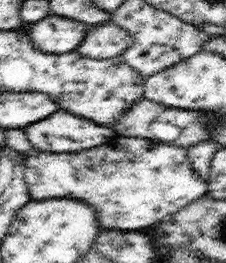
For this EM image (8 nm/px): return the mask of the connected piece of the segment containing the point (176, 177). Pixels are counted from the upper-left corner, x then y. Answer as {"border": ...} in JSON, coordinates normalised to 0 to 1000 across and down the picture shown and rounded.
{"border":[[[535,513],[465,551],[327,582],[235,582],[150,563],[119,593],[115,684],[155,760],[323,753],[376,764],[429,791],[465,875],[611,878],[686,848],[712,852],[748,821],[925,738],[925,681],[889,673],[867,646],[827,559],[642,521]]]}

